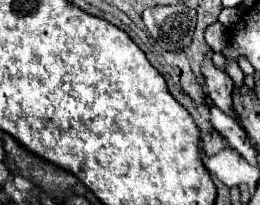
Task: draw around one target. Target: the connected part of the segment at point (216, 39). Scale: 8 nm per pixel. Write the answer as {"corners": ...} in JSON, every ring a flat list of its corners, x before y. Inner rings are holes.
{"corners":[[216,21,207,27,204,38,214,52,221,52,228,43,229,35,227,29]]}

